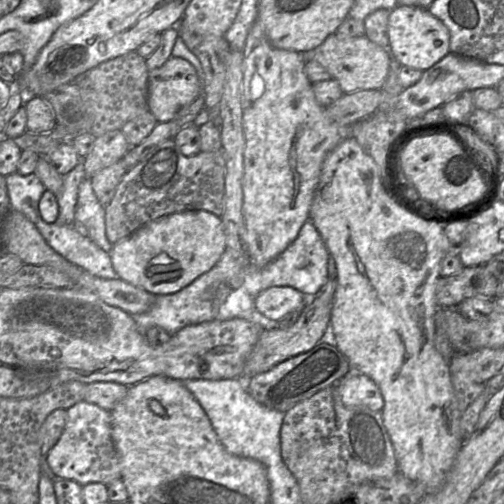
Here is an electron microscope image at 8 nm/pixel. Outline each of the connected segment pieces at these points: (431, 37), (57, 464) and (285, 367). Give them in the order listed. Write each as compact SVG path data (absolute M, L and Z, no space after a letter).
M396 6L390 11L388 19L389 52L402 66L425 71L450 53L450 33L446 25L430 14L427 8Z
M81 401L66 410L67 419L58 442L45 455L44 461L54 478L73 480L84 486L88 483L108 485L121 480L119 457L114 446L110 411Z
M320 342L311 350L280 362L270 370L257 374L243 382L249 395L262 406L280 412L287 412L298 402L320 390L333 386L350 370L347 358L336 346Z

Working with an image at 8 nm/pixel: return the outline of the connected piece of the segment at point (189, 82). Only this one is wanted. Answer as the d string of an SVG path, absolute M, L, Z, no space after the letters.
M170 57L160 68L148 72L148 110L158 123L172 121L185 106L202 94L202 82L196 69L188 61Z

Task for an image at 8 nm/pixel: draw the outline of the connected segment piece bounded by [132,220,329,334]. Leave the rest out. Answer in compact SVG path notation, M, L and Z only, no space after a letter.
M307 220L301 227L296 239L273 261L258 268L254 266L248 257L240 257L233 250L226 249L219 261L207 272L195 279L182 290L168 295L157 295L153 305L144 313L132 315L138 329L145 333L147 329L158 326L169 334L174 334L183 327L191 324L199 324L212 320L228 320L243 318L246 320L256 319L257 312L255 299L263 290L276 286L290 286L305 296L315 295L328 281L328 250L324 241L315 228L314 224Z

